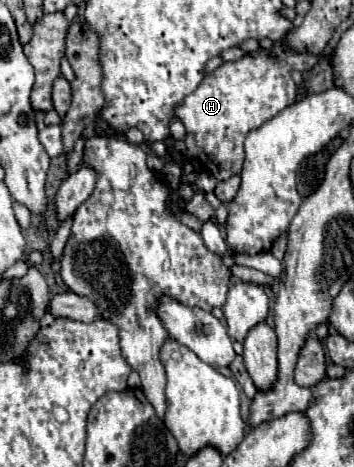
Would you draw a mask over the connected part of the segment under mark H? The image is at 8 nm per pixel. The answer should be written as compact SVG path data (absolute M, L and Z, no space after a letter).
M281 38L271 48L259 48L235 62L221 64L175 108L175 118L179 118L187 130L185 156L199 160L217 180L229 180L233 174L239 174L245 160L245 136L293 104L297 86L291 72L307 72L317 62L319 56L297 52L285 38Z

